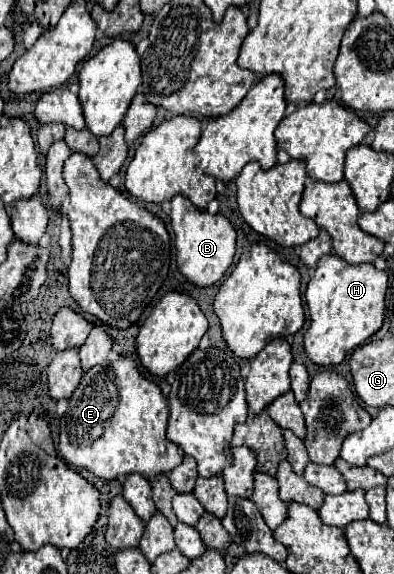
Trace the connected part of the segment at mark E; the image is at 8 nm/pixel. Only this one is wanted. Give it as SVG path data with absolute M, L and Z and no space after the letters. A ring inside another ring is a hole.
M119 357L115 363L97 365L91 371L83 373L77 391L69 399L69 409L61 419L59 451L63 459L75 469L87 469L101 479L117 479L129 473L139 473L151 481L157 475L167 475L173 471L177 465L181 465L183 459L183 455L179 455L179 447L175 443L169 443L165 437L167 419L169 405L161 395L161 389L137 371L137 365L131 357Z

